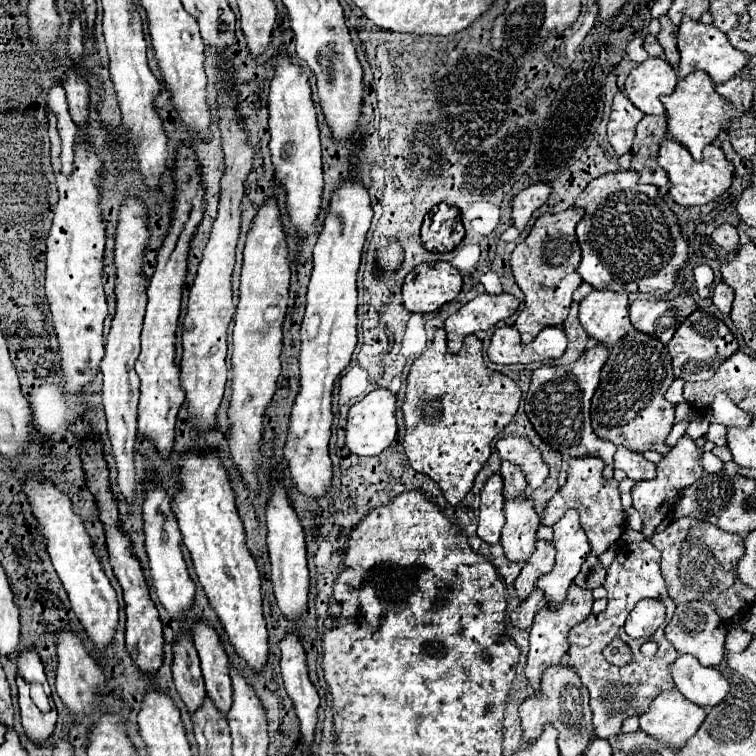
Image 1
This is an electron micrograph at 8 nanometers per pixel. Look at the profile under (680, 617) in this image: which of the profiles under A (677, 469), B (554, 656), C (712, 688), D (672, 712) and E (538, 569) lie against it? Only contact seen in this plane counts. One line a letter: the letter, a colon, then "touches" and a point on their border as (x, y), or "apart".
A: apart
B: apart
C: touches (698, 659)
D: apart
E: apart

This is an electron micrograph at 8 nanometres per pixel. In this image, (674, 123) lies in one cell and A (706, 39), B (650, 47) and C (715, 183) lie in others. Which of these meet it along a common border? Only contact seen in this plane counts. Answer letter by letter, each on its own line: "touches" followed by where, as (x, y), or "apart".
A: touches (702, 71)
B: apart
C: touches (688, 149)

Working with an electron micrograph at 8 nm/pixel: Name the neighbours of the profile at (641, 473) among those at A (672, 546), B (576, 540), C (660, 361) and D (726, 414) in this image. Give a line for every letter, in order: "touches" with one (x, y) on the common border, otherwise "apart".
A: apart
B: apart
C: touches (629, 448)
D: apart

